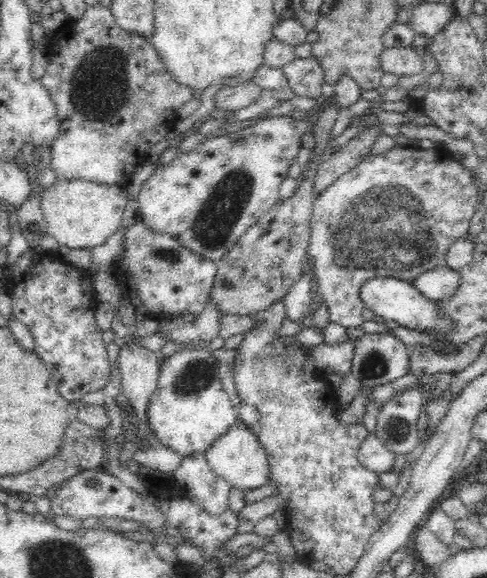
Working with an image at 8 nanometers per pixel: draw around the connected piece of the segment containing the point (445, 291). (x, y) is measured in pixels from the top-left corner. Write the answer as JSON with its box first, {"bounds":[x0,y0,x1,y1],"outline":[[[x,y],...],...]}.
{"bounds":[412,266,460,300],"outline":[[[448,266],[438,267],[414,278],[412,285],[430,300],[444,300],[450,298],[460,286],[460,271],[450,269]]]}

